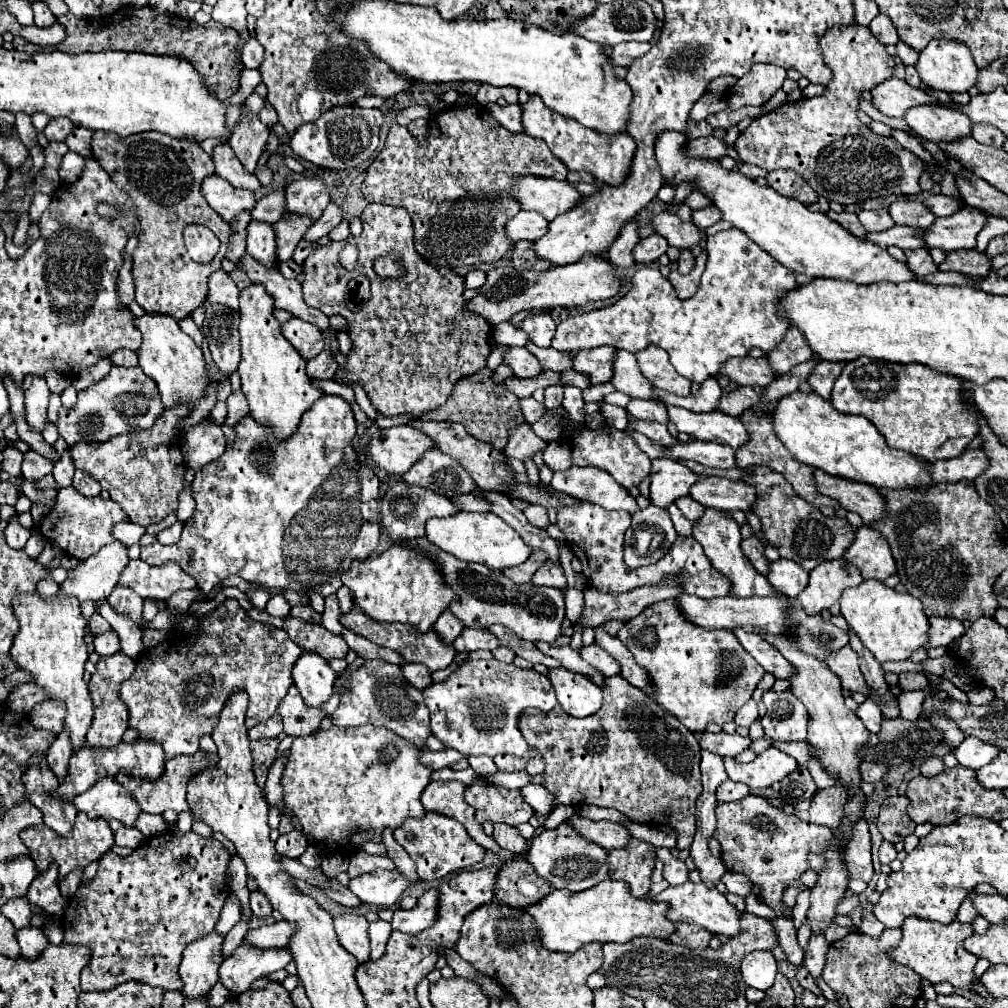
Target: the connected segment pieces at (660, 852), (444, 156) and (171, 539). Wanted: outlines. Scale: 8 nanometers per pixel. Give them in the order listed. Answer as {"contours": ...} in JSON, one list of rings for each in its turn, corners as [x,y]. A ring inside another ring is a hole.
{"contours":[[[[668,848],[657,849],[656,856],[659,856],[659,858],[663,860],[663,878],[665,878],[671,886],[679,886],[679,884],[685,884],[685,882],[687,882],[689,870],[687,870],[685,862],[677,860]]],[[[453,106],[449,110],[443,110],[441,114],[435,114],[429,118],[429,128],[431,128],[431,134],[427,138],[427,142],[417,142],[409,130],[405,126],[399,126],[397,122],[391,126],[389,130],[389,136],[387,136],[387,142],[385,142],[385,148],[379,152],[379,156],[371,162],[371,166],[367,168],[365,172],[365,180],[363,180],[363,196],[369,200],[369,202],[379,202],[379,204],[391,204],[391,206],[401,206],[405,208],[409,214],[411,214],[411,220],[413,220],[413,228],[415,228],[415,250],[419,256],[423,256],[427,260],[427,264],[431,264],[433,268],[459,268],[459,266],[469,266],[469,268],[487,268],[491,266],[493,262],[501,260],[509,246],[511,246],[511,240],[505,236],[505,222],[507,218],[515,216],[519,212],[519,206],[515,206],[515,198],[511,198],[511,194],[507,194],[507,178],[511,178],[511,174],[539,174],[539,176],[549,176],[549,178],[555,178],[555,180],[565,180],[567,176],[567,166],[555,158],[551,154],[551,150],[547,148],[547,144],[543,140],[535,140],[527,134],[511,134],[507,132],[491,114],[485,106]]],[[[175,522],[173,526],[169,526],[169,528],[161,530],[161,532],[157,534],[157,540],[159,540],[161,544],[175,544],[175,542],[179,540],[181,528],[183,528],[183,522]]]]}

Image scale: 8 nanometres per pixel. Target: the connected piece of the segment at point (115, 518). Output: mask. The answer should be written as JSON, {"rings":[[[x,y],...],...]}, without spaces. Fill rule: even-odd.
{"rings":[[[73,486],[69,488],[61,488],[57,494],[57,502],[51,508],[51,512],[39,522],[39,526],[35,526],[37,532],[41,532],[45,538],[57,542],[65,554],[71,554],[79,560],[87,560],[89,556],[97,554],[103,546],[113,544],[115,536],[113,536],[113,526],[117,522],[125,522],[129,520],[127,514],[121,510],[121,506],[113,500],[103,502],[101,496],[95,498],[87,498],[79,492],[73,490]]]}

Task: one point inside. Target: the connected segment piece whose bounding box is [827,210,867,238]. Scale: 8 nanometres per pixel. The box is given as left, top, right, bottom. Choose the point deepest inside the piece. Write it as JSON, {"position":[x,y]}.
{"position":[848,220]}

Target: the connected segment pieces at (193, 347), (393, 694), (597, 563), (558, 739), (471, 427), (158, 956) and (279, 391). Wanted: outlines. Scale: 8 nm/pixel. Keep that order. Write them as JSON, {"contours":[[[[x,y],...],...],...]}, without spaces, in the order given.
{"contours":[[[[145,314],[143,318],[135,320],[135,326],[143,334],[143,346],[137,352],[139,366],[157,382],[163,406],[173,408],[179,404],[187,404],[193,408],[197,402],[201,402],[207,396],[207,386],[211,384],[201,348],[179,330],[179,324],[173,318]]],[[[369,660],[357,670],[345,670],[339,674],[337,686],[343,688],[339,708],[333,712],[335,726],[385,726],[397,736],[415,744],[419,750],[427,750],[427,738],[431,736],[427,706],[423,704],[421,690],[413,688],[401,674],[401,666],[383,660]]],[[[581,500],[573,506],[561,506],[557,510],[557,528],[565,534],[565,542],[573,550],[573,554],[583,564],[583,576],[589,584],[589,588],[595,588],[599,592],[607,594],[621,594],[643,586],[657,586],[661,582],[677,582],[679,588],[687,594],[695,594],[699,598],[713,598],[713,596],[729,596],[727,578],[719,574],[709,564],[709,558],[703,554],[703,548],[699,542],[695,542],[693,536],[677,536],[671,550],[655,564],[641,566],[641,568],[629,568],[623,560],[623,536],[627,528],[631,526],[631,514],[629,512],[609,512],[603,510],[597,504],[591,504],[587,500]]],[[[621,674],[605,678],[603,686],[603,706],[599,712],[587,718],[569,716],[559,704],[549,712],[539,712],[527,708],[519,716],[519,730],[527,744],[539,748],[545,758],[543,786],[555,794],[557,804],[595,804],[605,808],[615,808],[627,818],[673,830],[677,836],[677,848],[687,850],[695,836],[695,804],[701,796],[701,750],[697,736],[691,734],[677,718],[671,718],[667,710],[655,706],[641,688],[631,686]]],[[[483,368],[467,378],[459,378],[453,384],[453,390],[451,390],[451,396],[447,398],[447,402],[443,406],[439,406],[437,410],[425,412],[421,418],[423,420],[459,422],[469,430],[469,434],[473,438],[483,440],[483,442],[491,444],[495,450],[503,452],[503,448],[507,444],[507,426],[511,426],[511,422],[519,422],[519,418],[523,418],[523,414],[519,410],[517,396],[511,394],[503,384],[491,382],[491,374],[493,374],[493,370]]],[[[165,832],[147,838],[143,844],[145,846],[139,846],[129,856],[117,856],[113,850],[105,852],[99,860],[97,876],[89,884],[79,886],[67,904],[63,914],[65,942],[73,946],[87,946],[91,950],[91,960],[81,970],[83,992],[113,990],[129,980],[159,986],[163,990],[179,990],[179,976],[175,970],[185,946],[215,928],[221,908],[229,896],[225,876],[231,856],[219,840],[203,838],[195,832]]],[[[251,284],[239,294],[239,334],[241,334],[241,390],[249,402],[251,416],[273,430],[277,440],[287,440],[295,434],[301,416],[323,396],[323,390],[313,384],[305,372],[305,360],[283,338],[281,324],[273,318],[273,298],[259,284]]]]}

